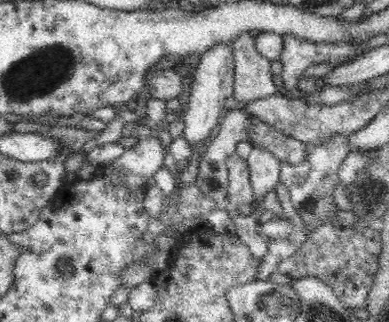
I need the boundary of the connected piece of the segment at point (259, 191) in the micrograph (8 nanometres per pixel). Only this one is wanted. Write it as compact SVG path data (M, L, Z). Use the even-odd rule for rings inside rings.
M254 147L247 158L249 179L254 193L254 201L263 200L266 193L275 190L280 183L280 159L268 149Z

